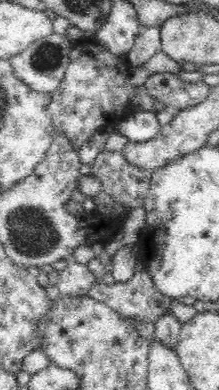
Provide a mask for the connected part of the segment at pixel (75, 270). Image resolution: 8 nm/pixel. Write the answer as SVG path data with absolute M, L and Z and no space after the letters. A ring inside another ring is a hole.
M71 262L60 272L56 284L61 295L83 297L96 283L97 275L93 274L86 264Z

